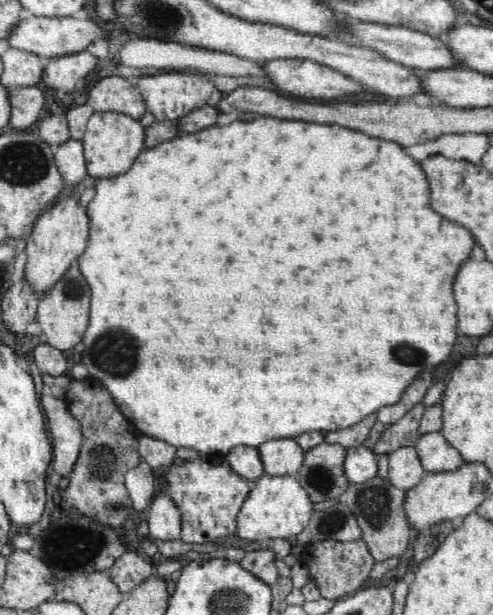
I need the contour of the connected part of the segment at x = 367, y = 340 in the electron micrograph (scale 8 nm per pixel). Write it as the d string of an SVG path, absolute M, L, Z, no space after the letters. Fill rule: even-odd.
M261 116L245 123L235 120L225 127L211 126L196 131L193 135L182 133L166 142L162 142L151 148L144 148L142 153L135 158L127 172L112 178L98 178L95 181L96 194L87 205L88 237L85 251L78 260L81 274L85 275L89 287L91 287L90 319L88 329L83 336L82 342L85 348L82 351L82 363L90 373L90 377L99 381L112 396L115 405L125 414L125 417L136 427L137 430L155 439L161 439L178 447L195 449L200 455L207 456L210 453L229 453L237 445L247 447L259 447L261 443L273 439L293 438L296 439L301 433L309 431L331 432L345 429L359 423L367 415L375 414L379 407L391 405L400 401L401 395L411 385L412 381L429 365L443 363L451 355L455 337L457 335L458 321L455 317L455 299L453 299L453 279L459 269L459 263L463 263L471 249L475 247L474 235L459 227L457 223L451 223L437 215L429 205L430 182L426 172L417 165L413 157L409 157L397 142L387 141L381 138L369 136L363 132L337 125L308 122L305 120L279 121L271 116Z

